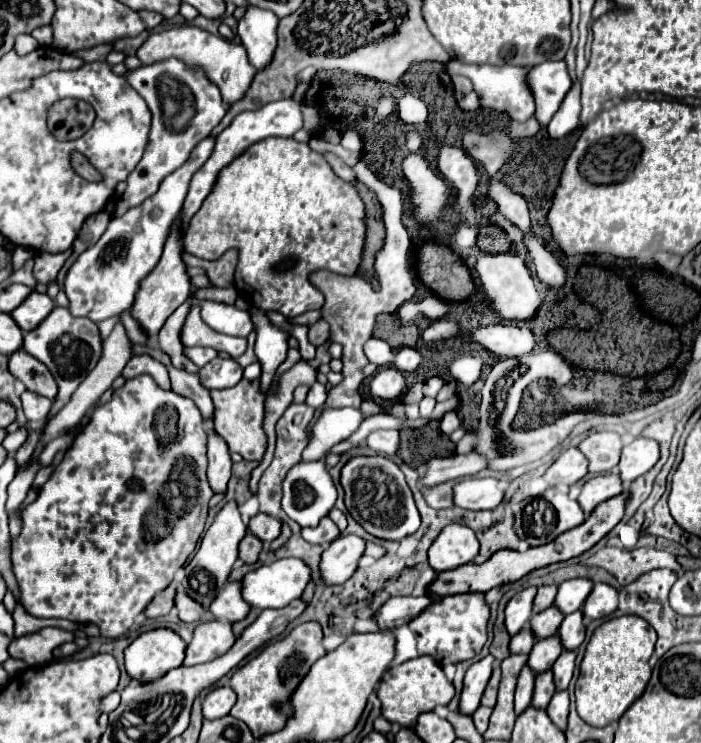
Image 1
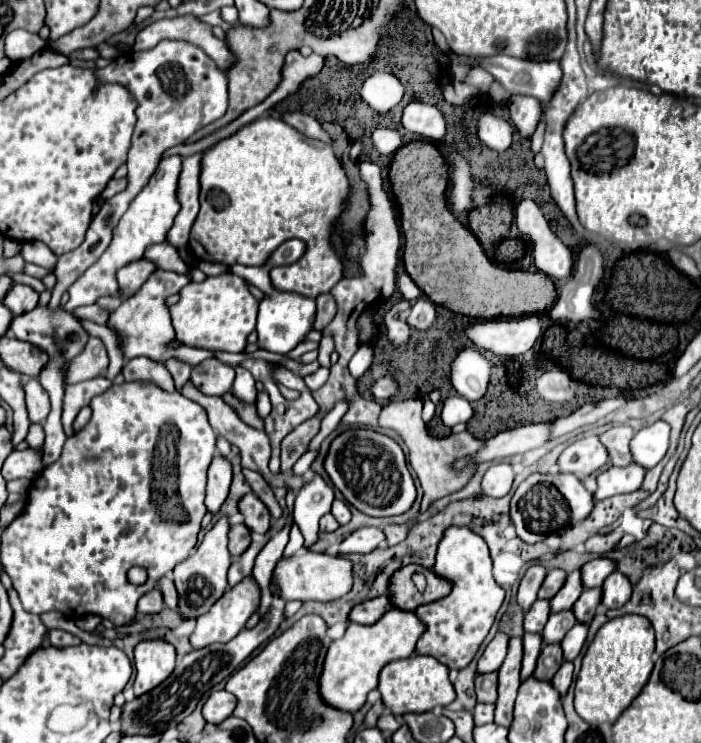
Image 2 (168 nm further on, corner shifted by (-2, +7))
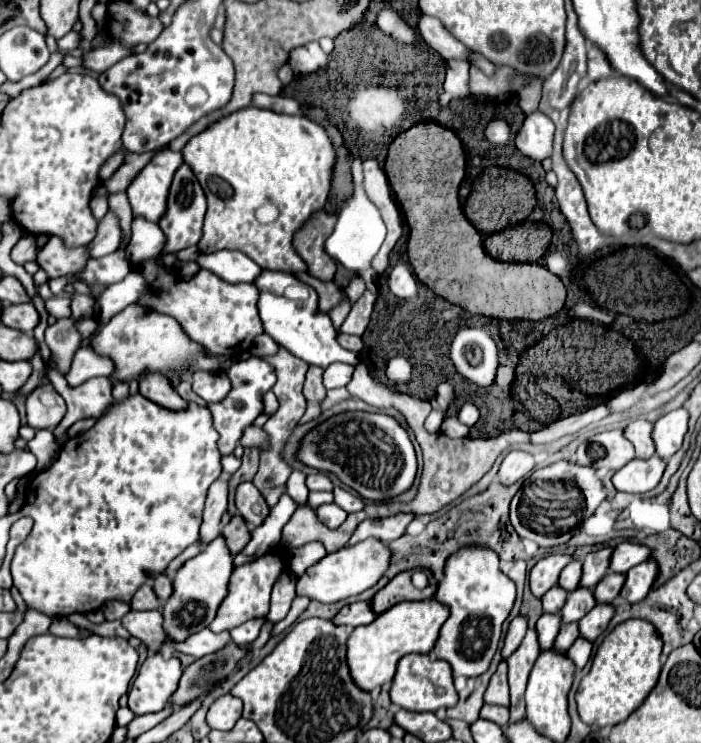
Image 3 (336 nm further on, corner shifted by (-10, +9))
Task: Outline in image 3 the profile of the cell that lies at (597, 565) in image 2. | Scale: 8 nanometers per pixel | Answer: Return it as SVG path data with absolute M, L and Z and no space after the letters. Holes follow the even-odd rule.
M621 543L615 547L615 551L611 553L611 559L609 559L609 573L627 573L631 567L647 561L649 557L649 551L647 547L643 545L637 545L637 543Z

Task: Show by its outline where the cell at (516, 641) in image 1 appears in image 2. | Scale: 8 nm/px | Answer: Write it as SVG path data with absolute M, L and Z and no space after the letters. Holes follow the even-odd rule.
M537 599L533 603L533 607L527 611L525 615L525 631L533 631L533 633L541 633L547 619L549 619L549 599Z

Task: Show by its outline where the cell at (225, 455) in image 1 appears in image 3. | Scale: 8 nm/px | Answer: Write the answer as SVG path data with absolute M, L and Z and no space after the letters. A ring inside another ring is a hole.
M217 479L207 493L205 511L203 511L203 525L201 525L201 543L207 545L215 535L221 533L221 517L227 511L227 487L229 479Z

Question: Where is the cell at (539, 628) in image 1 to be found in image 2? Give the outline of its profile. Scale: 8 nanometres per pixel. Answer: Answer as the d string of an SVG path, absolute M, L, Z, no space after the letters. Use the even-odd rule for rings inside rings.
M573 571L567 575L565 585L561 587L561 591L553 597L551 601L551 611L563 611L563 609L571 609L575 605L575 601L579 599L579 595L583 593L583 581L581 581L581 571Z

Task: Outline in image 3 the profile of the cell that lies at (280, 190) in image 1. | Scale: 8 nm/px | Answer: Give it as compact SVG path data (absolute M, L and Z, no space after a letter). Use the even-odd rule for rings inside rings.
M247 107L227 119L217 121L215 127L209 127L199 137L195 135L185 145L183 159L193 169L207 195L203 239L197 245L199 253L231 249L243 251L263 269L287 271L293 275L307 271L307 263L293 249L293 237L315 211L325 207L335 169L335 147L321 125L299 115L279 115L267 109ZM267 203L273 203L279 209L279 217L273 223L263 225L257 221L255 211Z

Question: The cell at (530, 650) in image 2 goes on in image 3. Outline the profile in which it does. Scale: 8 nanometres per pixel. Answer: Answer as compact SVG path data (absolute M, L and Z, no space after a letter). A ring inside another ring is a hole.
M541 615L539 621L537 621L537 635L539 635L539 645L541 645L541 651L547 651L549 647L553 647L553 641L559 633L559 627L561 627L561 619L559 615Z

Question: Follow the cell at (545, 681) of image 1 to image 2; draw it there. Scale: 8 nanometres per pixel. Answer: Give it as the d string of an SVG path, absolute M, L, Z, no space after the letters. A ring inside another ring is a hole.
M543 645L541 655L537 659L537 669L535 669L535 677L543 679L543 681L551 681L553 675L557 673L557 669L563 663L563 649L561 645Z

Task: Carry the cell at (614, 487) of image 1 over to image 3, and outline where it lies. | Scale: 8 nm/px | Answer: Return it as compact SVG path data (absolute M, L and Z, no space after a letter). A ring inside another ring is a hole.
M653 455L651 459L633 459L613 475L617 491L647 493L651 491L665 471L665 461Z

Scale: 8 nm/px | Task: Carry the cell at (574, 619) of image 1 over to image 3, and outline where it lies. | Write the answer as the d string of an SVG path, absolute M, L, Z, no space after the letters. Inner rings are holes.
M605 575L593 589L595 601L611 605L623 587L623 581L625 581L625 575Z

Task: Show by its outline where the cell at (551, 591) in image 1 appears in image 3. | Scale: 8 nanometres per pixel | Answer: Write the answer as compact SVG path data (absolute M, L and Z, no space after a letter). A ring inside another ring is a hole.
M571 561L559 575L559 587L565 591L573 591L581 579L581 561Z

